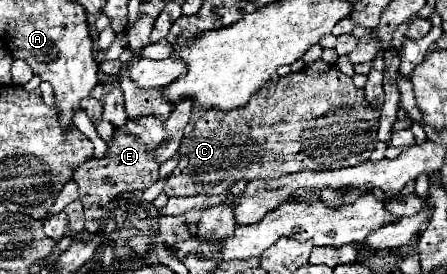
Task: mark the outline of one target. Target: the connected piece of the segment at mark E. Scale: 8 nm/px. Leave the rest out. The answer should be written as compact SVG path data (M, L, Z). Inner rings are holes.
M141 116L137 122L129 120L125 128L115 130L115 138L109 144L105 158L101 160L91 158L75 170L73 180L79 184L79 194L84 208L84 228L87 232L98 232L101 228L101 221L108 212L105 204L111 203L111 200L115 200L125 192L141 192L159 178L155 148L165 140L167 132L163 122L153 116Z

